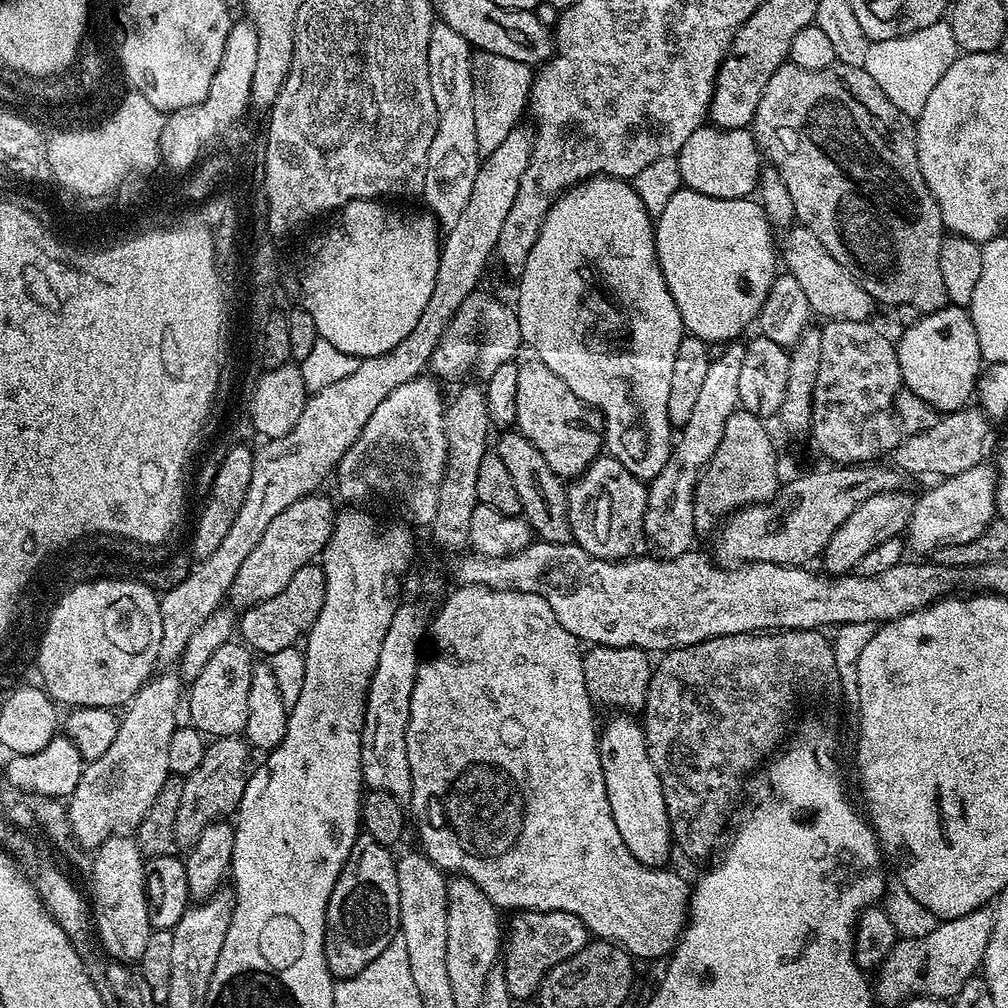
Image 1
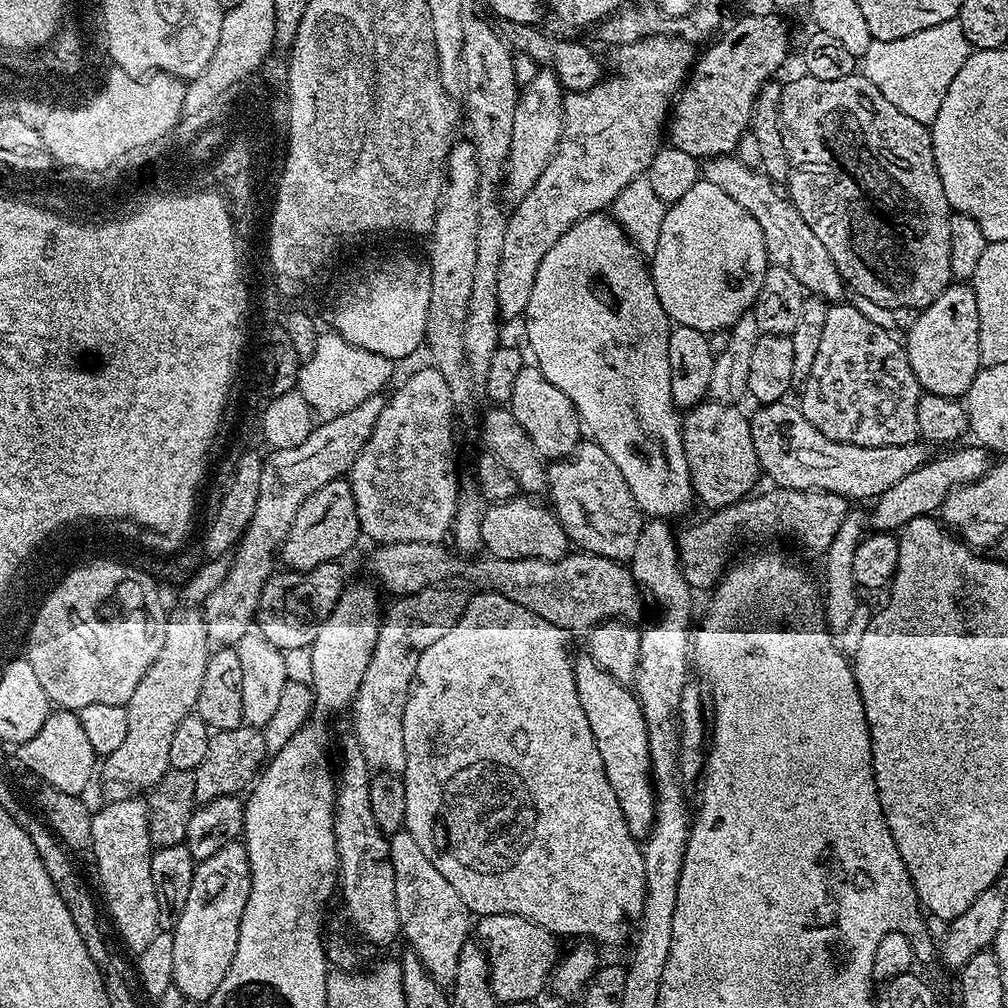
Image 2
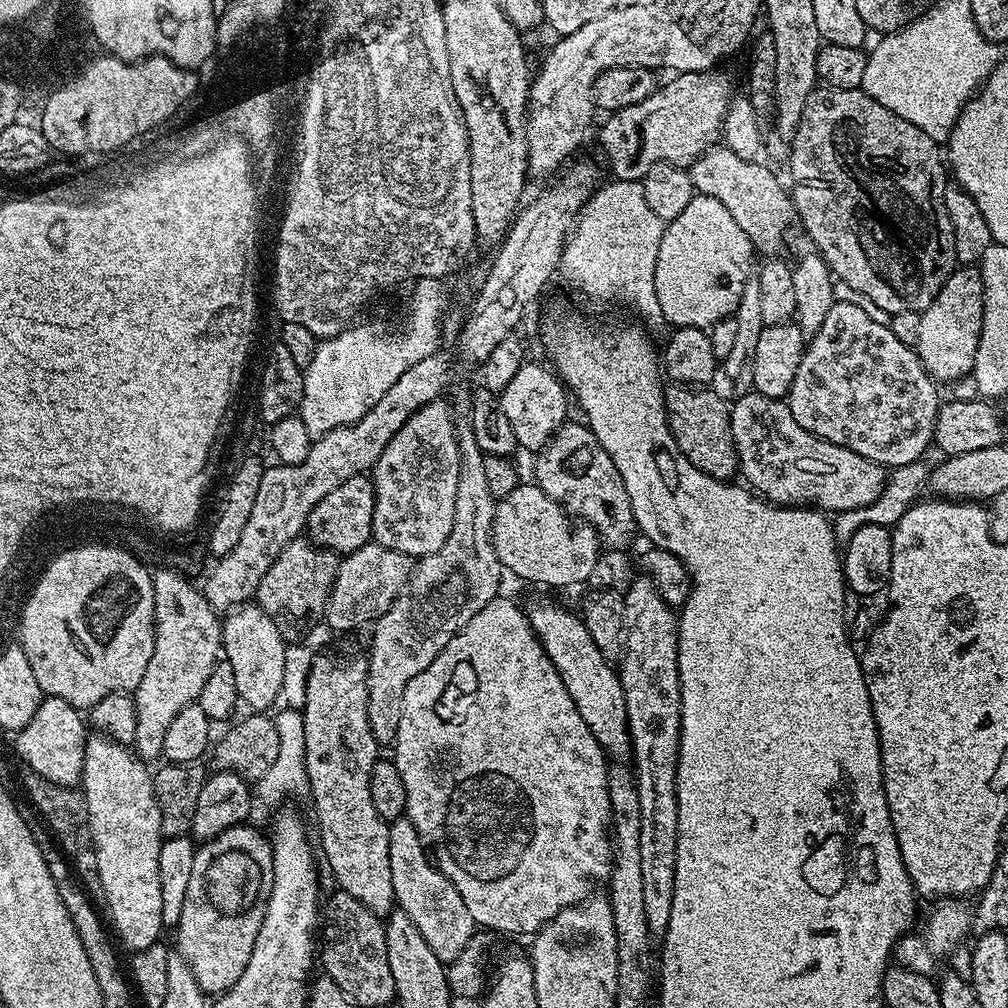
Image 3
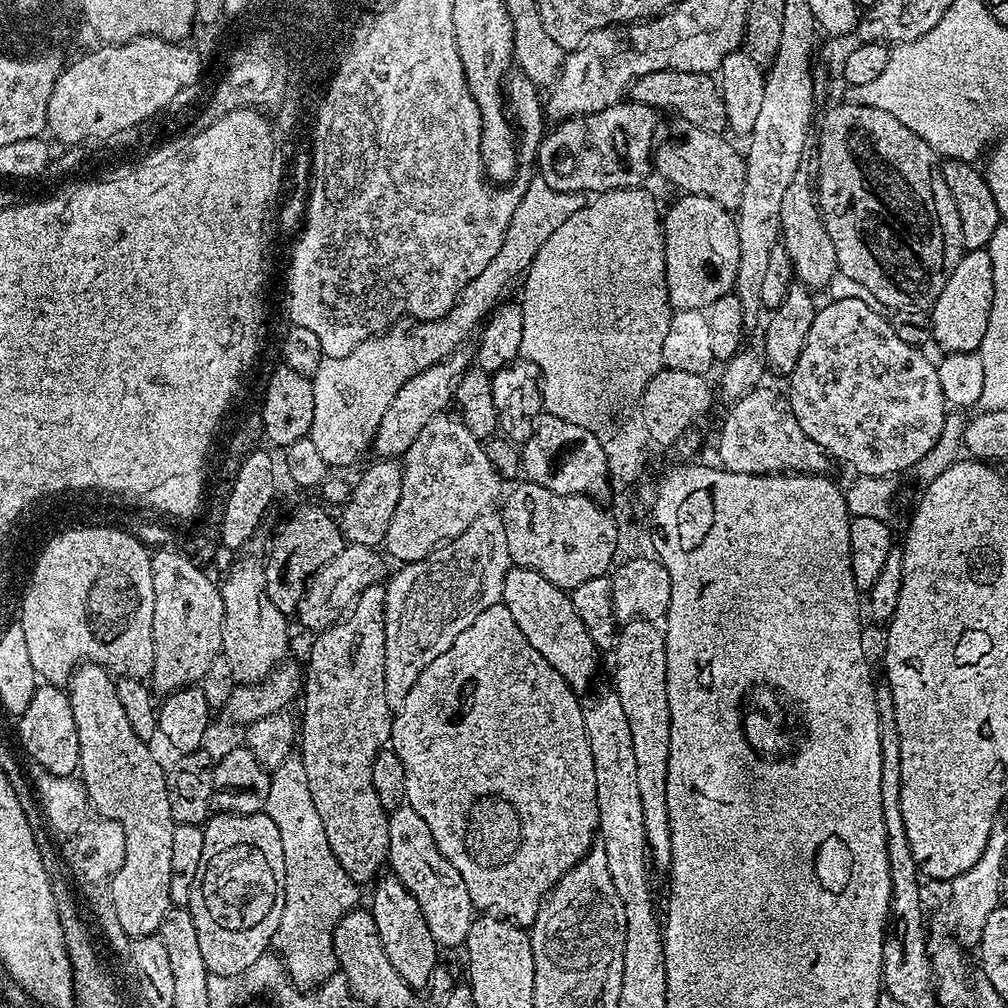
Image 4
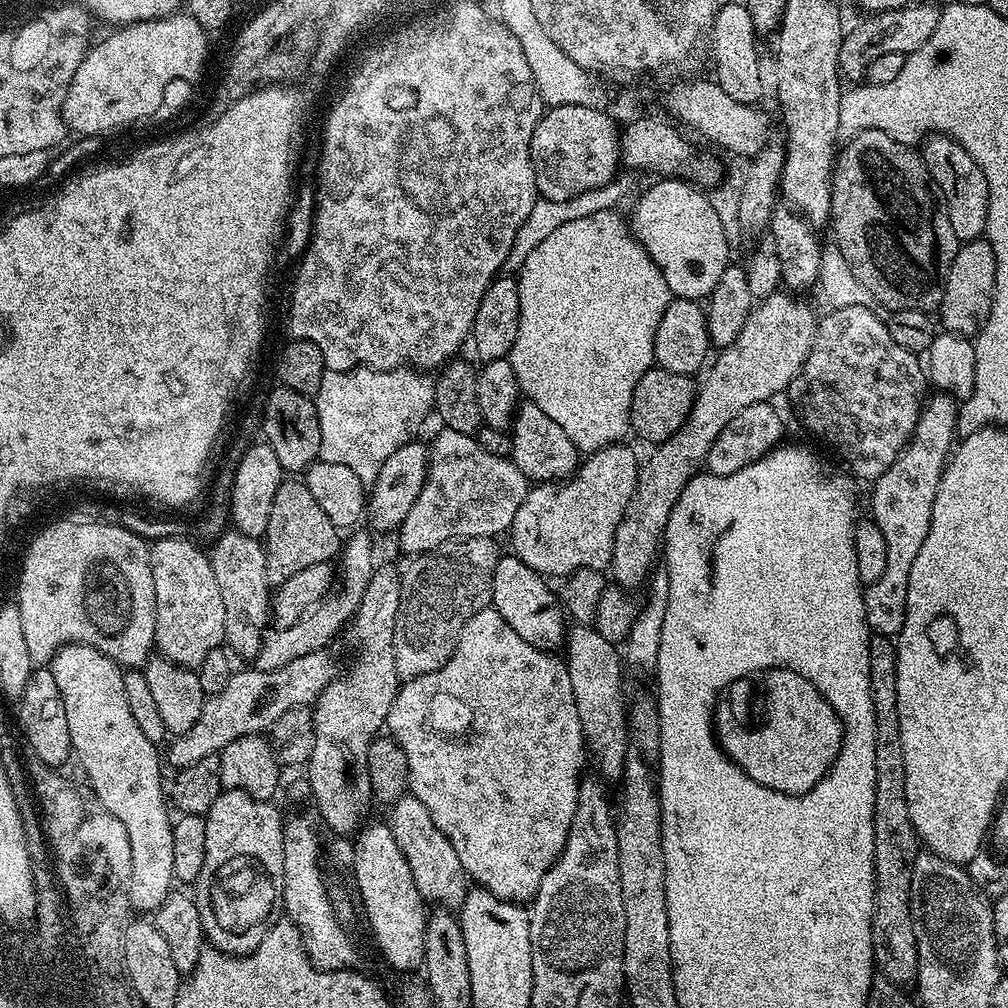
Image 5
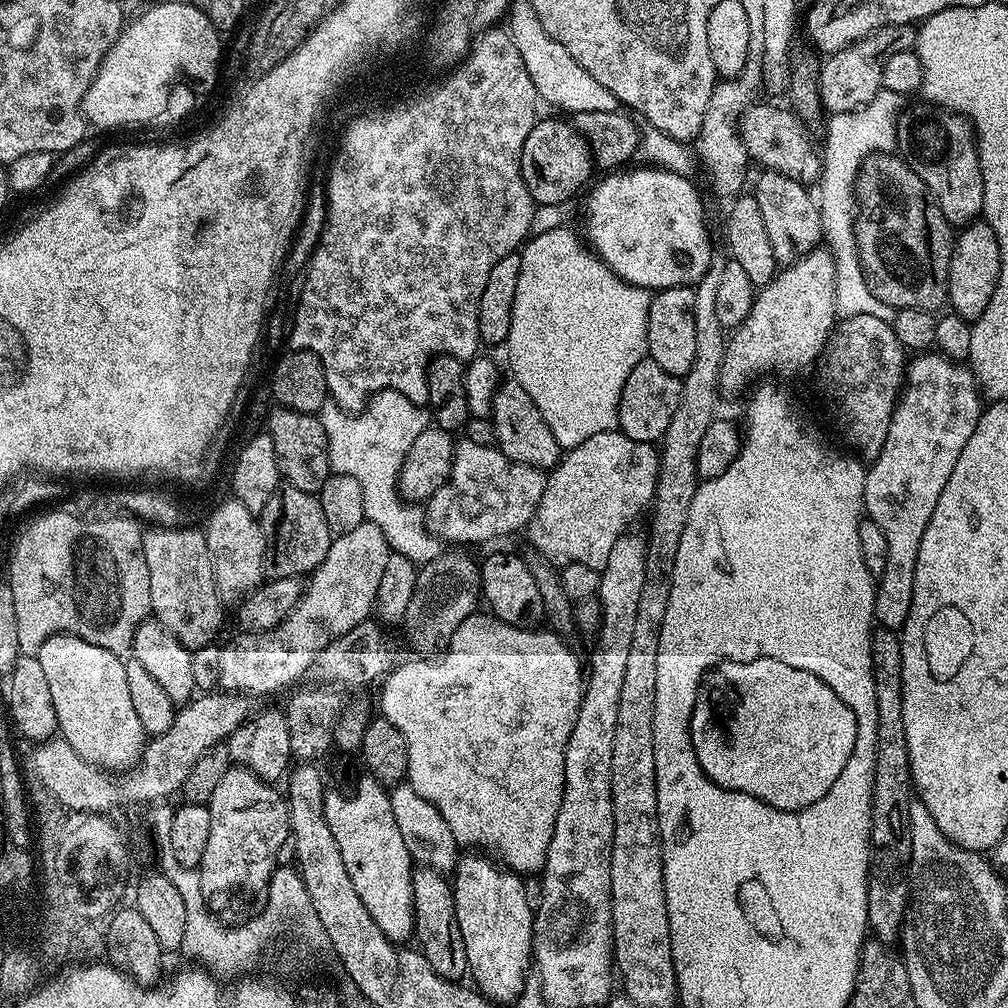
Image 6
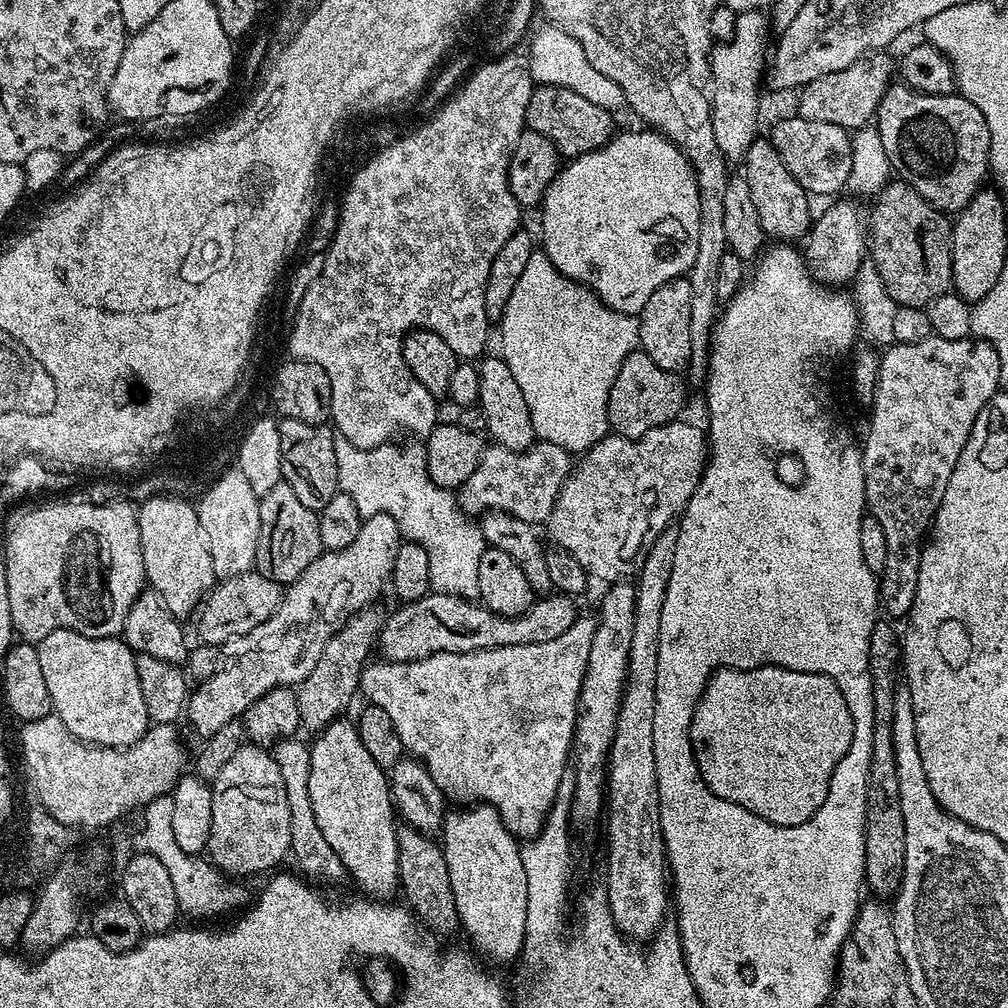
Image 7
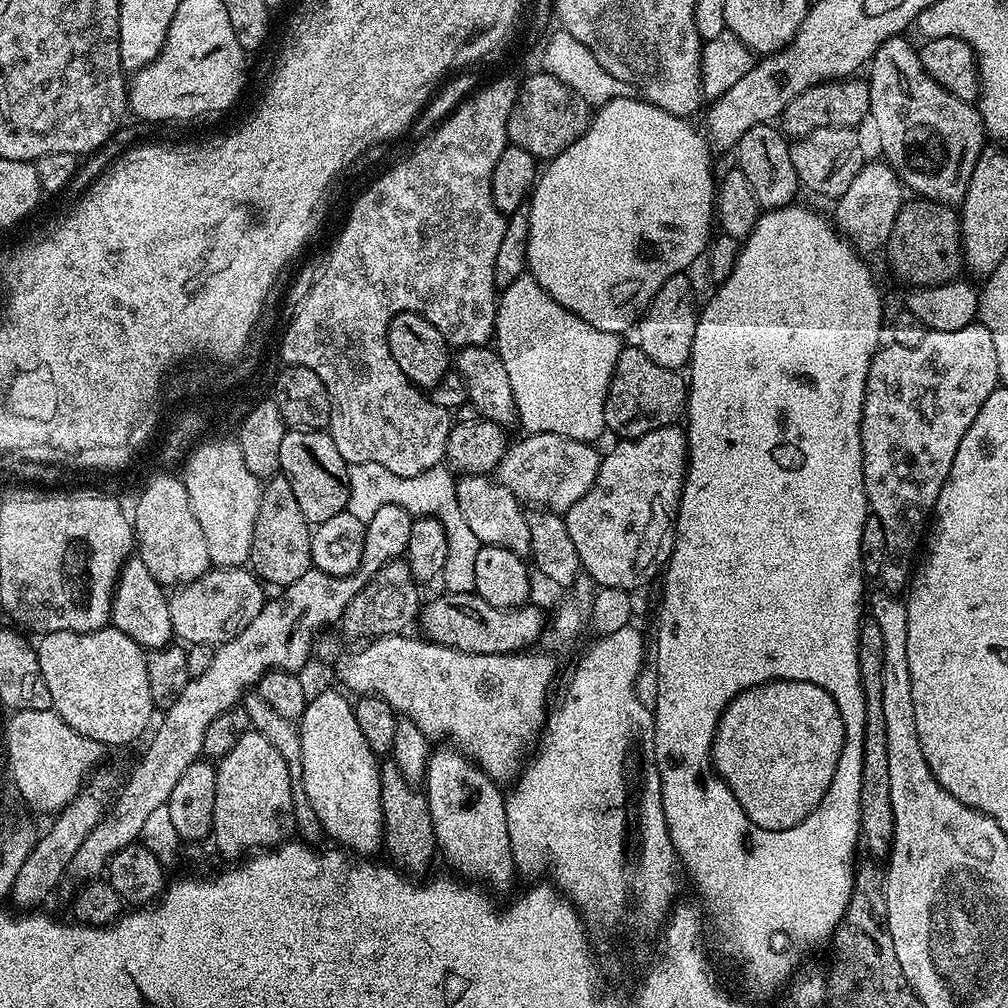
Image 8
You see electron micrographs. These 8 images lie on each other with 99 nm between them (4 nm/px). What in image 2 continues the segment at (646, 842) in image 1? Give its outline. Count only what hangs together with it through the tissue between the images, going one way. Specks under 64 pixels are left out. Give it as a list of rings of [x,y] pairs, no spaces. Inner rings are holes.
[[[586,654],[575,657],[572,674],[574,686],[578,690],[578,702],[582,702],[586,722],[590,722],[594,746],[598,746],[598,754],[602,754],[606,779],[610,781],[610,790],[614,790],[614,798],[618,798],[626,826],[632,836],[647,837],[648,831],[652,829],[656,796],[652,791],[652,767],[648,757],[648,727],[640,701],[631,687],[619,684]]]

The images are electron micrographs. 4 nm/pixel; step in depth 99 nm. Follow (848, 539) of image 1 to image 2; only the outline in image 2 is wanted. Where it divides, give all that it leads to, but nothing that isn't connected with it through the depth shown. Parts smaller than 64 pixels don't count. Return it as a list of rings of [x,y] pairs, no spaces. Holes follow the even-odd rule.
[[[973,446],[973,447],[974,448],[962,448],[958,452],[952,452],[946,456],[942,456],[938,460],[935,460],[935,458],[929,459],[918,470],[914,470],[914,474],[906,474],[906,478],[902,478],[902,482],[898,482],[894,486],[890,486],[890,490],[886,490],[875,501],[874,507],[876,507],[876,509],[873,510],[872,516],[871,516],[871,512],[870,512],[871,527],[873,529],[875,529],[875,531],[877,531],[877,532],[890,532],[890,533],[896,534],[896,533],[899,533],[900,529],[902,529],[906,526],[906,522],[910,522],[914,518],[918,518],[919,516],[932,516],[933,514],[939,513],[941,506],[944,505],[944,499],[946,499],[946,497],[948,495],[950,495],[954,489],[960,488],[964,484],[974,483],[978,478],[982,478],[983,476],[985,476],[986,473],[988,473],[988,471],[990,470],[990,461],[988,462],[988,458],[990,458],[989,453],[987,451],[985,451],[985,449],[980,446]]]

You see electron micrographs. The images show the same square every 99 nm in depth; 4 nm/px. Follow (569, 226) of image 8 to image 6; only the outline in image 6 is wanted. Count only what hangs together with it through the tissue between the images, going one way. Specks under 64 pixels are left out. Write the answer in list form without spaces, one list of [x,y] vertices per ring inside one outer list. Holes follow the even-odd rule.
[[[635,167],[609,171],[605,180],[597,179],[591,185],[592,193],[584,208],[583,235],[587,243],[621,280],[638,288],[696,285],[714,255],[699,190],[687,175],[659,167]]]

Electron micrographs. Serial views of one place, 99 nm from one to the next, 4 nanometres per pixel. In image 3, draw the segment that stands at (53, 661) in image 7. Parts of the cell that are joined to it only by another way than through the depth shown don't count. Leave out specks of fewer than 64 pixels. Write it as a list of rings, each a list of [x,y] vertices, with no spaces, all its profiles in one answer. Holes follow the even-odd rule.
[[[103,734],[89,735],[82,781],[82,799],[88,808],[86,828],[96,850],[96,873],[100,879],[100,892],[112,915],[111,927],[114,932],[116,927],[121,942],[125,944],[123,947],[132,952],[140,952],[146,946],[157,943],[161,939],[160,931],[166,928],[162,922],[162,881],[158,878],[158,856],[165,835],[152,785],[153,773],[150,768],[148,772],[148,768],[149,765],[131,747]]]

